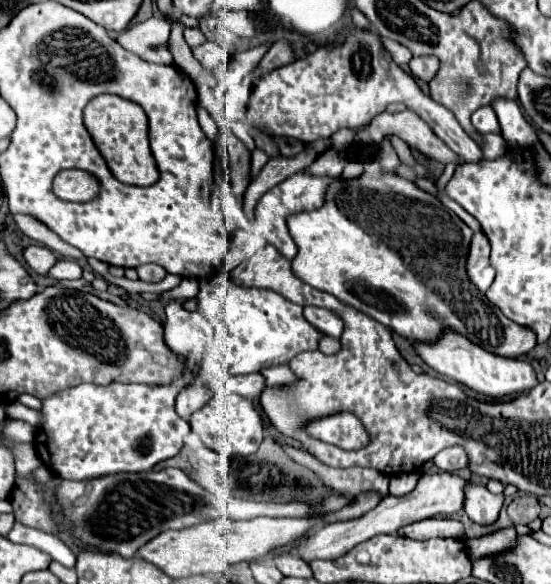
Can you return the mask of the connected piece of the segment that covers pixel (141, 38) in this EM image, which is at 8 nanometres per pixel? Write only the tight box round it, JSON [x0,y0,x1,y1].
[116,19,172,65]

